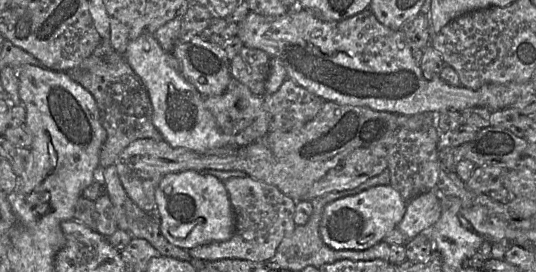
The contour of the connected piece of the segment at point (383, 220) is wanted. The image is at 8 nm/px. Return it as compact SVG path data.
M390 185L371 187L354 196L335 200L324 209L320 223L321 238L333 250L367 250L397 228L405 214L406 203Z

